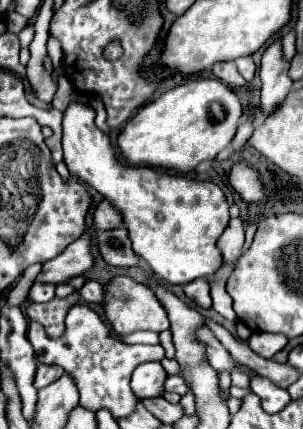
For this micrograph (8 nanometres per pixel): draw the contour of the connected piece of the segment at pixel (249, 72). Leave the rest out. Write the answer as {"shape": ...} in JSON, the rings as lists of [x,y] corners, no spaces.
{"shape":[[[241,57],[241,59],[235,61],[235,65],[237,65],[239,73],[245,77],[245,81],[253,81],[257,67],[255,67],[255,63],[253,63],[251,57]]]}

